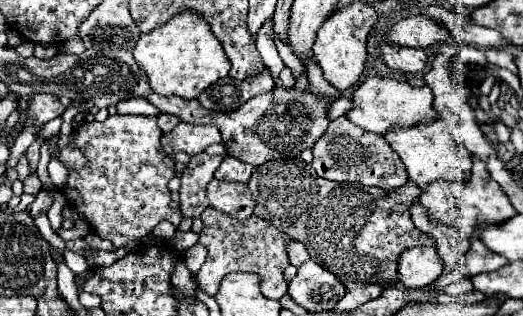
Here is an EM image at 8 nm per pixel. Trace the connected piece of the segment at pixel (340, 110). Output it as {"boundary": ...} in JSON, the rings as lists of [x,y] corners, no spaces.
{"boundary":[[[339,97],[339,99],[333,103],[333,107],[329,109],[329,119],[333,121],[333,119],[345,115],[349,109],[353,109],[353,101],[349,101],[347,97]]]}

